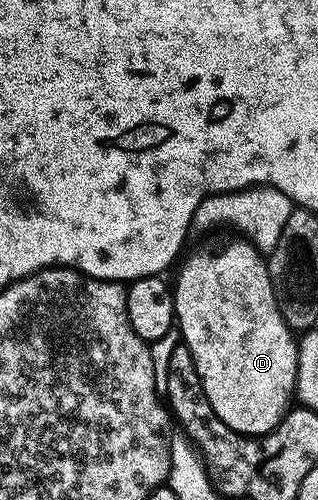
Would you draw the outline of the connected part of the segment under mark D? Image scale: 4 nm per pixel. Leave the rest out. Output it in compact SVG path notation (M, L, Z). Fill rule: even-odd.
M244 238L233 239L237 240L227 241L214 252L209 248L201 248L180 261L181 269L179 264L176 269L177 280L173 284L173 315L179 332L181 328L180 339L191 350L195 370L215 414L219 414L219 418L227 422L231 430L240 432L242 436L264 438L272 428L279 426L294 403L298 341L277 305L269 265L262 249Z

